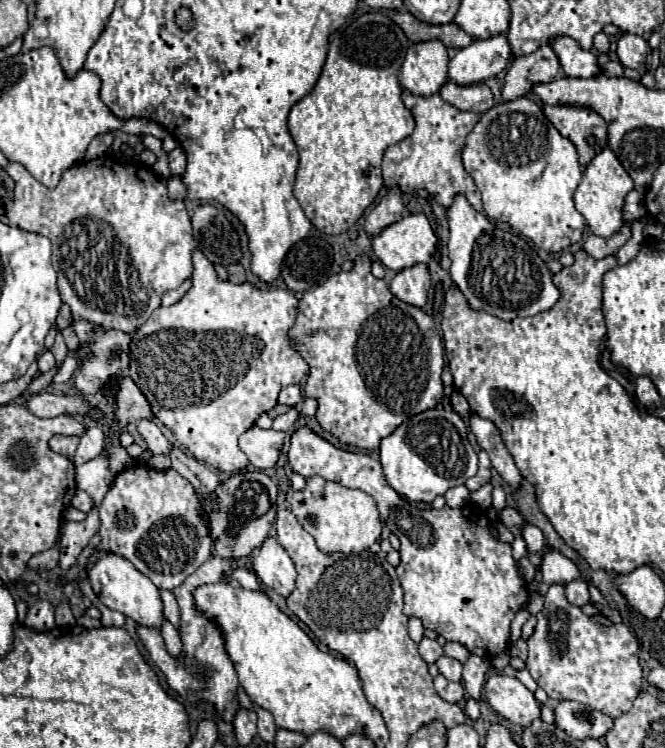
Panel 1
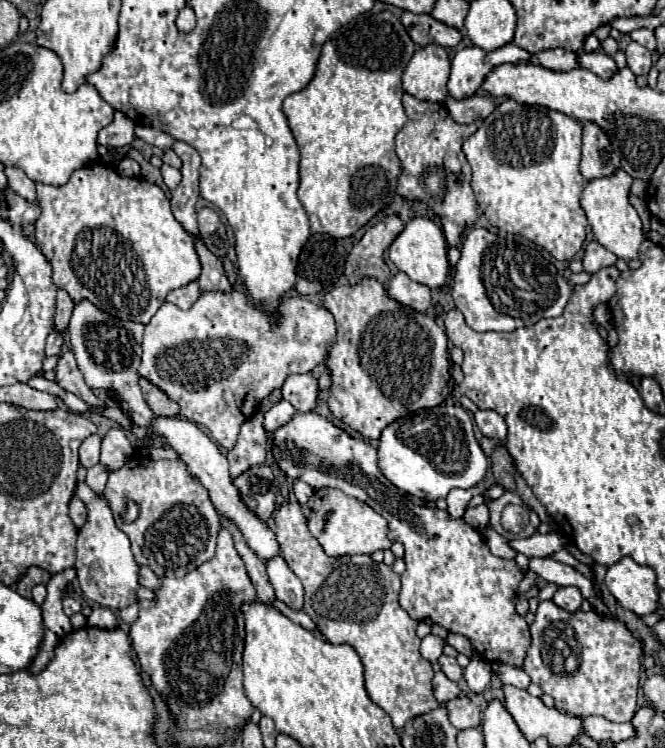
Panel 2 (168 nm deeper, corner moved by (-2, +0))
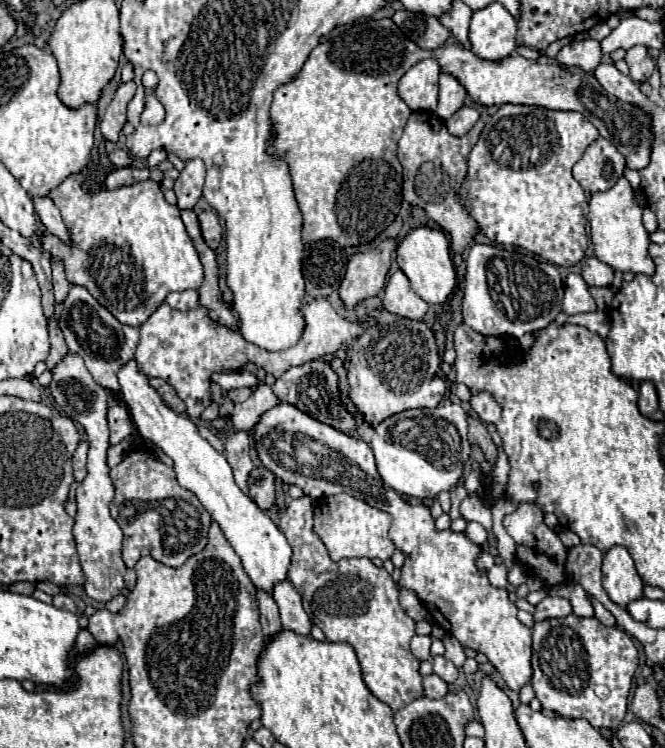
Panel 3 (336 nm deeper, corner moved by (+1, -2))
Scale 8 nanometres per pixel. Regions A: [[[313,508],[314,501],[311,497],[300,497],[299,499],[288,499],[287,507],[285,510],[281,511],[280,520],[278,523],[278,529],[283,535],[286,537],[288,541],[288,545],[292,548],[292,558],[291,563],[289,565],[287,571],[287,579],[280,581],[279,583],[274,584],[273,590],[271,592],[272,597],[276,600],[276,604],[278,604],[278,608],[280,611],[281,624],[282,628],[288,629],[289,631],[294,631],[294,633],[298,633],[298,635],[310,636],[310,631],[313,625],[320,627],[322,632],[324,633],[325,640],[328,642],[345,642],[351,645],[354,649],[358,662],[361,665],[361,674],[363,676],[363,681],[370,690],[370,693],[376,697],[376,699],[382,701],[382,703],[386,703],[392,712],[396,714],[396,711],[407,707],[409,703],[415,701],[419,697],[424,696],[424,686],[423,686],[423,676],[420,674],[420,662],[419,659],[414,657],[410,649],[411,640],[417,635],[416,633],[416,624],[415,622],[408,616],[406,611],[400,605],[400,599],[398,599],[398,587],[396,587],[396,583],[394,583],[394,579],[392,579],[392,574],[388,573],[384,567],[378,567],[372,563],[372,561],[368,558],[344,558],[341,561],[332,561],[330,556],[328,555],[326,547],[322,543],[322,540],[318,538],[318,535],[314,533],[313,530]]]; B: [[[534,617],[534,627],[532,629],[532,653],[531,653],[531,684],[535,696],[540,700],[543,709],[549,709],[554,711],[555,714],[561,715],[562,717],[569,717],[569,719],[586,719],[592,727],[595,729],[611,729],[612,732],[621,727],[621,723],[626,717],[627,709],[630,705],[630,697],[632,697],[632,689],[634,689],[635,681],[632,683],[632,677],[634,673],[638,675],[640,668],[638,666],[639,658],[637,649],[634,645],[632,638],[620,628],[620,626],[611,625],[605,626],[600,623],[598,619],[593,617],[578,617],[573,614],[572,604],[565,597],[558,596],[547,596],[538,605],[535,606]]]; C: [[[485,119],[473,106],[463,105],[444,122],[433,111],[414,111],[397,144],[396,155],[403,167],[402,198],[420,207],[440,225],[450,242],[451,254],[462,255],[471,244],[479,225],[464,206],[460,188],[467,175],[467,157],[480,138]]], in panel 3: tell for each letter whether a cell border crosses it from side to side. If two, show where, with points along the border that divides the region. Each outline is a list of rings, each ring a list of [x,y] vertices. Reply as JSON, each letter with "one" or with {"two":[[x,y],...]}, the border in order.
{"A":{"two":[[287,578],[300,595],[303,610],[313,624]]},"B":{"two":[[572,614],[562,617],[547,617],[535,621]]},"C":{"two":[[481,116],[466,132],[459,136],[452,134],[444,125],[445,122]]}}

